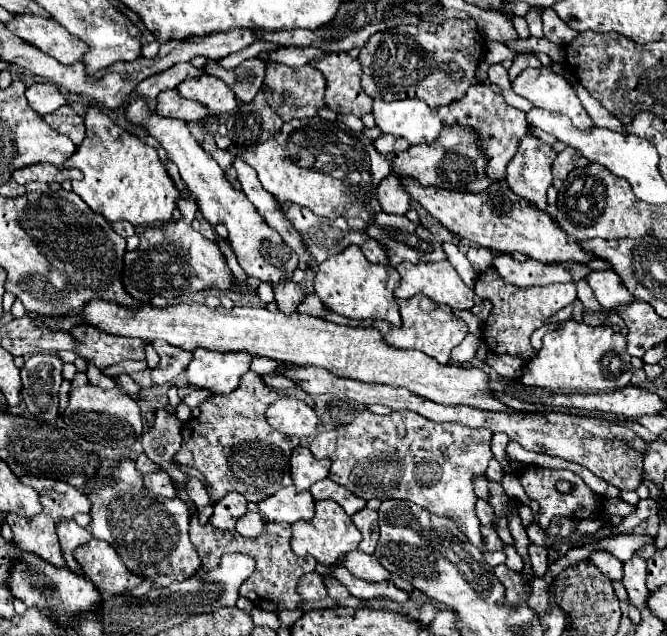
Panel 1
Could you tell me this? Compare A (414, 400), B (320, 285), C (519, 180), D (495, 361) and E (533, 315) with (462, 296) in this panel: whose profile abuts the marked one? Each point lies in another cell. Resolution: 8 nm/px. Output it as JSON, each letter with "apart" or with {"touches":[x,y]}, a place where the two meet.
{"A":"apart","B":{"touches":[398,282]},"C":"apart","D":"apart","E":{"touches":[475,293]}}

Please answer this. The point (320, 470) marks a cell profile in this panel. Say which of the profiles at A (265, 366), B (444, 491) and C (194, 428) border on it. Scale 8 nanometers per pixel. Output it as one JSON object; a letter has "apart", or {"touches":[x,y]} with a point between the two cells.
{"A":"apart","B":{"touches":[320,458]},"C":{"touches":[290,463]}}

